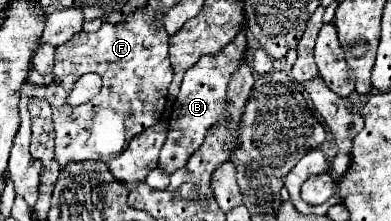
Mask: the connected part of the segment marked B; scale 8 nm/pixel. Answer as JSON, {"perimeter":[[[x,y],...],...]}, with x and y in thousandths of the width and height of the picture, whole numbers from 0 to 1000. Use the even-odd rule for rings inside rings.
{"perimeter":[[[627,140],[611,149],[591,195],[581,195],[555,249],[519,249],[468,348],[463,412],[442,466],[437,502],[437,548],[432,548],[432,593],[427,629],[412,665],[407,701],[407,756],[422,783],[442,783],[463,765],[478,719],[509,674],[509,656],[524,629],[524,593],[575,520],[575,403],[581,367],[596,339],[596,321],[611,303],[611,276],[632,222],[632,167]]]}

